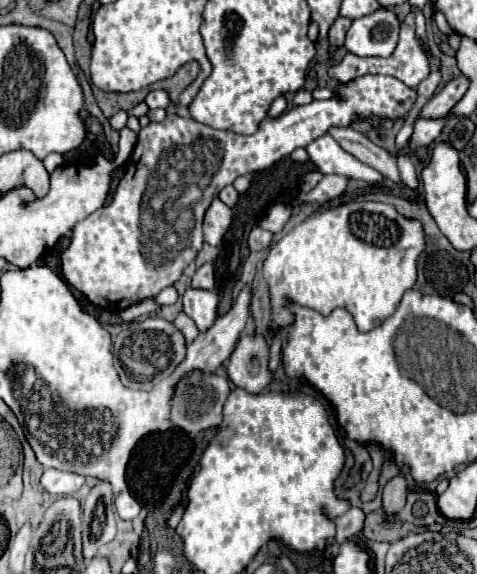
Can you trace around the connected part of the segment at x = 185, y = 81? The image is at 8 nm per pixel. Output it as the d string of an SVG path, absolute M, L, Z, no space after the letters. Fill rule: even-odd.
M191 61L187 65L183 65L175 77L159 81L159 89L165 89L171 95L171 101L177 103L177 91L181 93L197 77L197 73L199 73L199 65L195 61Z

